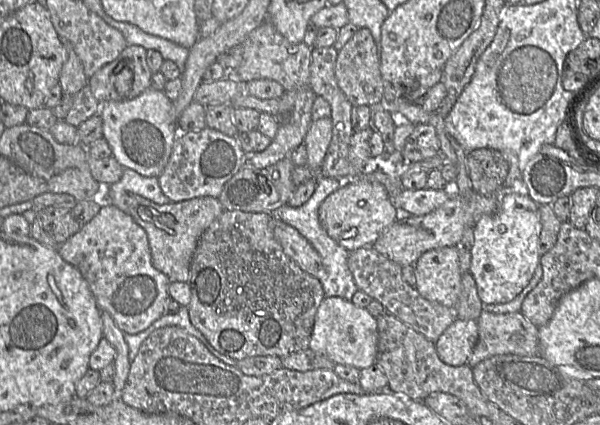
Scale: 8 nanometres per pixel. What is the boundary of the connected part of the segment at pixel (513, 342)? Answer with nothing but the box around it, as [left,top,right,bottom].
[467,310,539,367]

